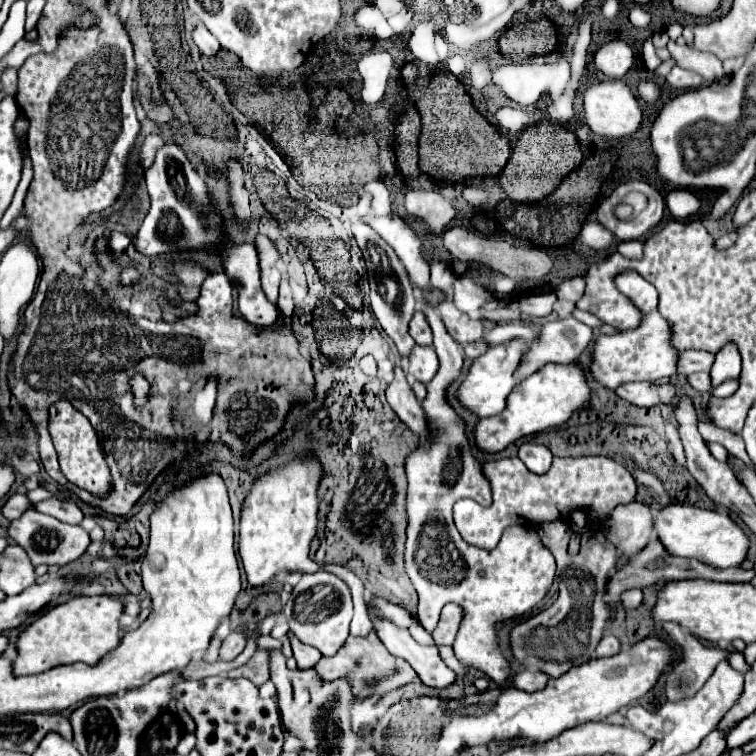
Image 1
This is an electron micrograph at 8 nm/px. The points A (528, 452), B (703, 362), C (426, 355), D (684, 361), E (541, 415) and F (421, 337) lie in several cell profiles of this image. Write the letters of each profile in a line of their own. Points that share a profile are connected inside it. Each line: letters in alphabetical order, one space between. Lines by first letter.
A
B D
C
E
F

